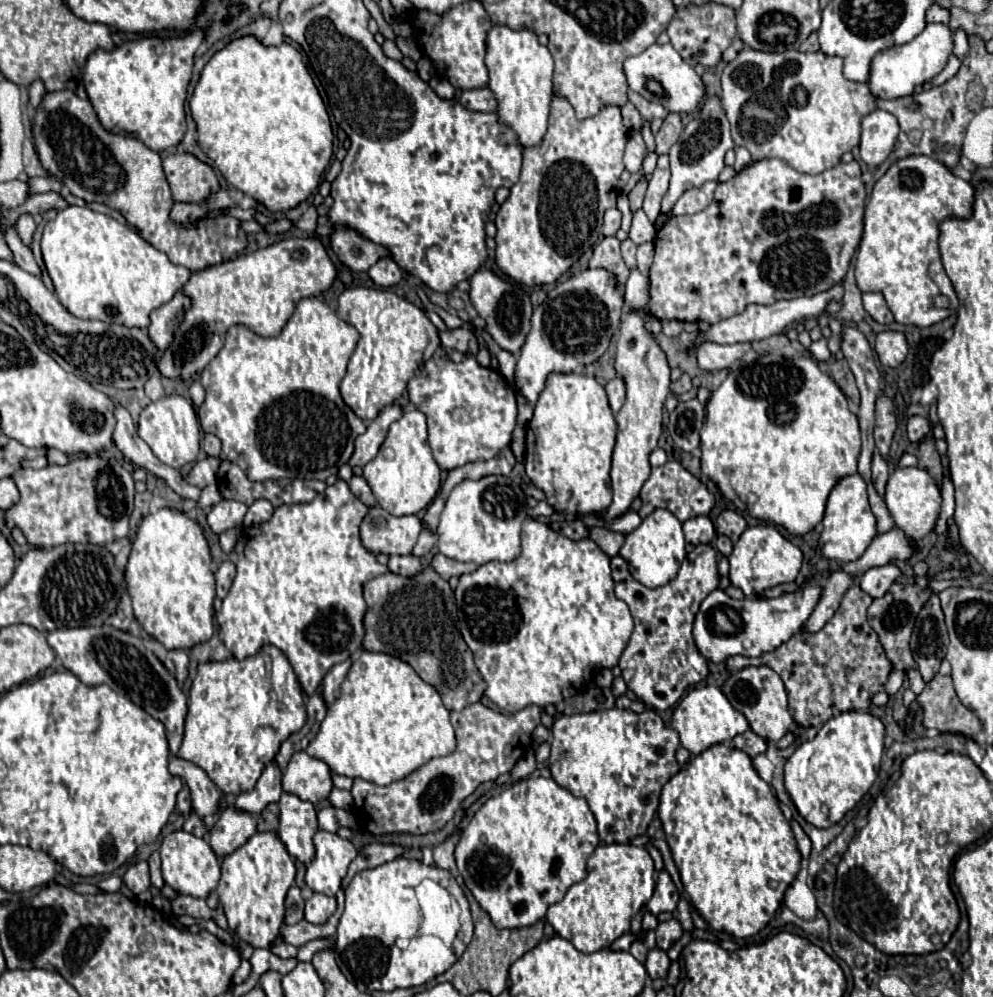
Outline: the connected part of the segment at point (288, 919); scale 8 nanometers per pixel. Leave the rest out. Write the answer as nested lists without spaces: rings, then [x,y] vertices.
[[[293,885],[285,899],[285,925],[295,925],[303,919],[303,897],[301,889]]]

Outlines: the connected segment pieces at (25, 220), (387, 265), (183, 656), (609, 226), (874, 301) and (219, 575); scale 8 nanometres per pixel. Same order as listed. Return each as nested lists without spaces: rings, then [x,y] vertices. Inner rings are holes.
[[[19,217],[19,225],[17,225],[15,229],[17,229],[21,241],[29,247],[31,241],[33,241],[33,233],[35,233],[35,229],[37,229],[33,217]]]
[[[385,257],[385,259],[379,259],[369,269],[369,277],[373,279],[373,283],[377,287],[393,287],[403,279],[403,273],[401,273],[399,265],[391,257]]]
[[[173,649],[167,651],[167,657],[163,661],[163,665],[167,667],[167,671],[179,681],[183,683],[187,679],[187,667],[189,667],[189,657],[183,649]]]
[[[607,209],[603,219],[603,235],[615,235],[621,225],[621,213],[619,209]]]
[[[865,293],[863,295],[863,307],[877,323],[883,323],[883,325],[893,323],[893,313],[889,311],[881,293]]]
[[[223,561],[221,567],[215,571],[215,591],[219,599],[223,599],[229,593],[233,579],[235,579],[235,565],[231,565],[231,561]]]

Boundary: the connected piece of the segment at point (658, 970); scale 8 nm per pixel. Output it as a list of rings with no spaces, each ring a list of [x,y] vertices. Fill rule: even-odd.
[[[655,947],[655,949],[651,949],[649,951],[649,955],[647,955],[647,961],[645,961],[645,969],[647,969],[647,973],[649,973],[649,977],[651,979],[659,979],[659,977],[667,977],[667,969],[669,969],[669,957],[667,957],[667,953],[663,951],[663,949],[659,949],[659,947]]]

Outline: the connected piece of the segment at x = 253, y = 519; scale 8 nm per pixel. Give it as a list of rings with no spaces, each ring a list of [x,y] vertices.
[[[257,499],[253,505],[249,505],[249,511],[243,519],[243,525],[251,527],[251,525],[259,525],[263,521],[269,521],[271,513],[273,513],[273,505],[267,499]]]

